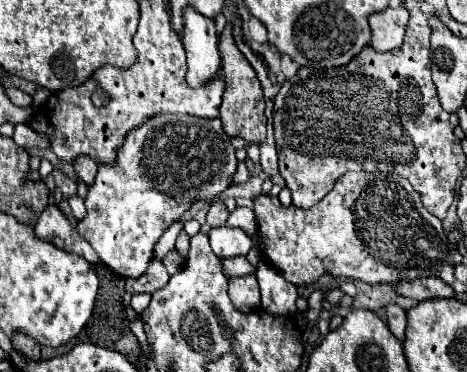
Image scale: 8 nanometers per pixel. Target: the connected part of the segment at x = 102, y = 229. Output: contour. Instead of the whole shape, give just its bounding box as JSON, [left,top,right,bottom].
[76,113,236,277]

